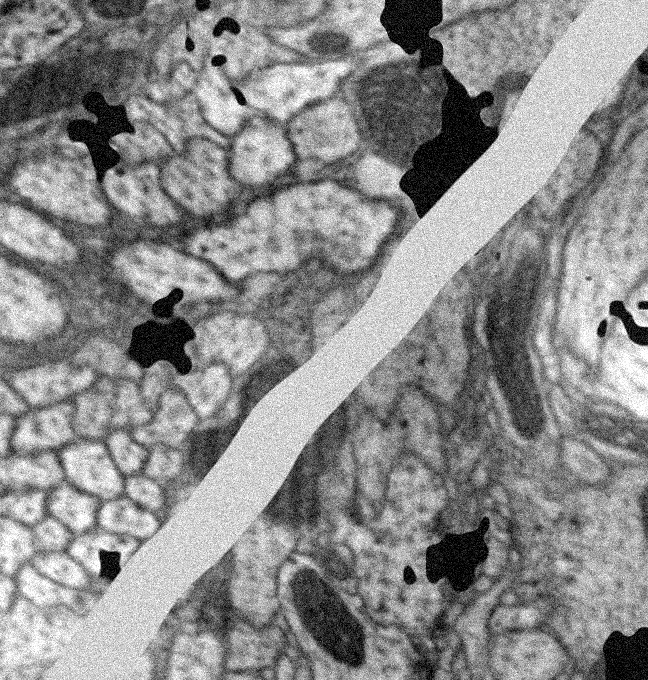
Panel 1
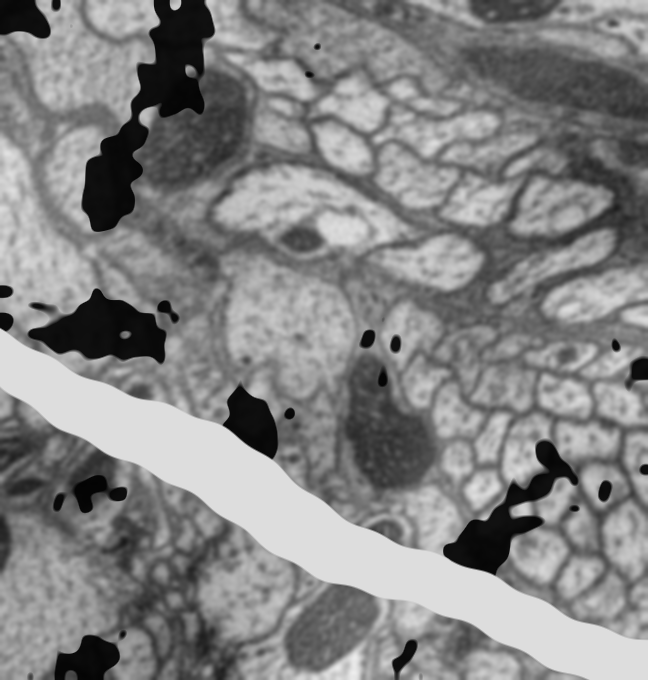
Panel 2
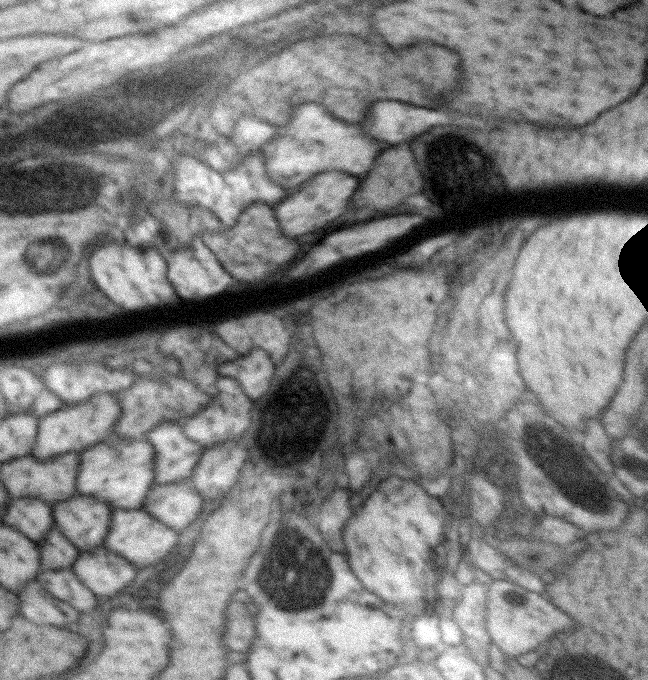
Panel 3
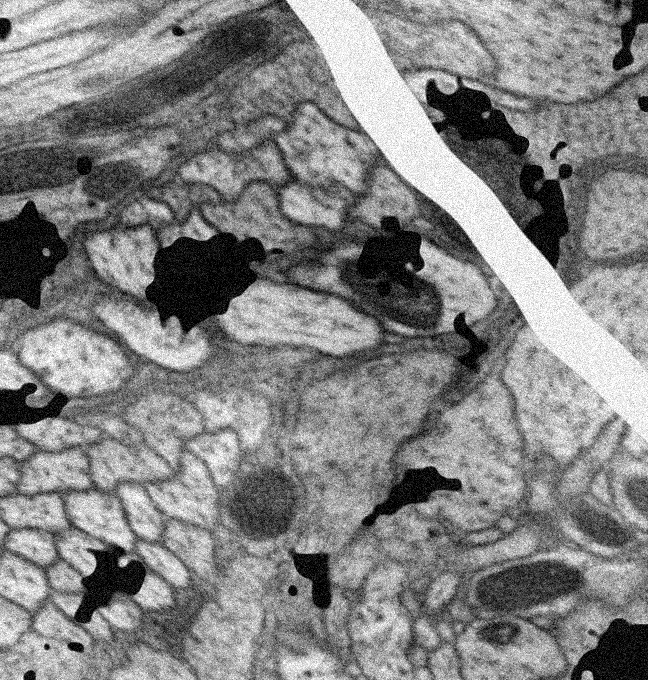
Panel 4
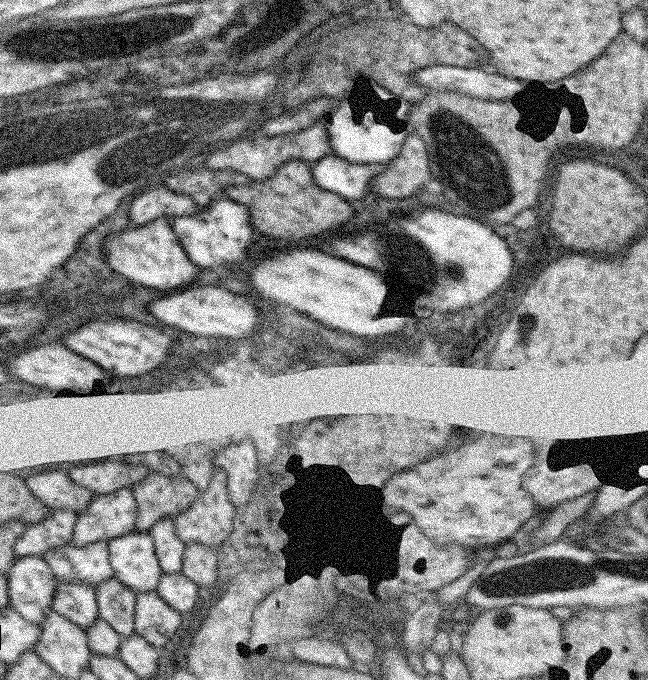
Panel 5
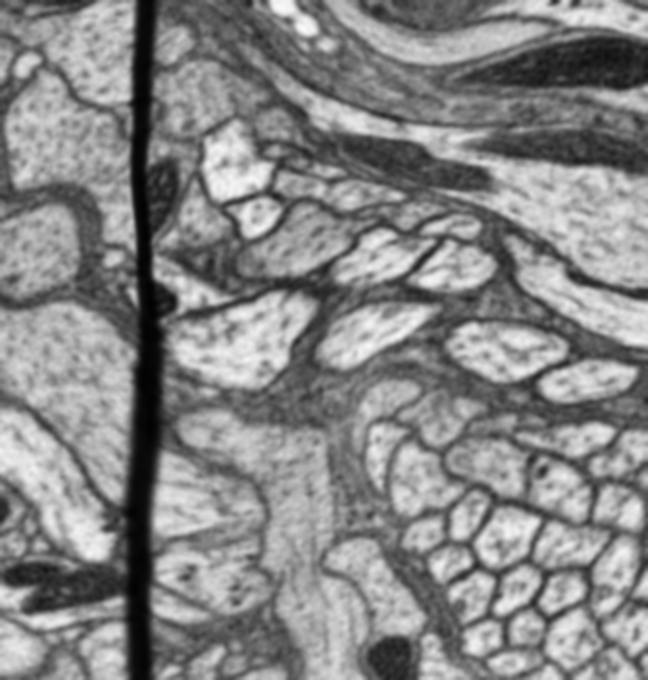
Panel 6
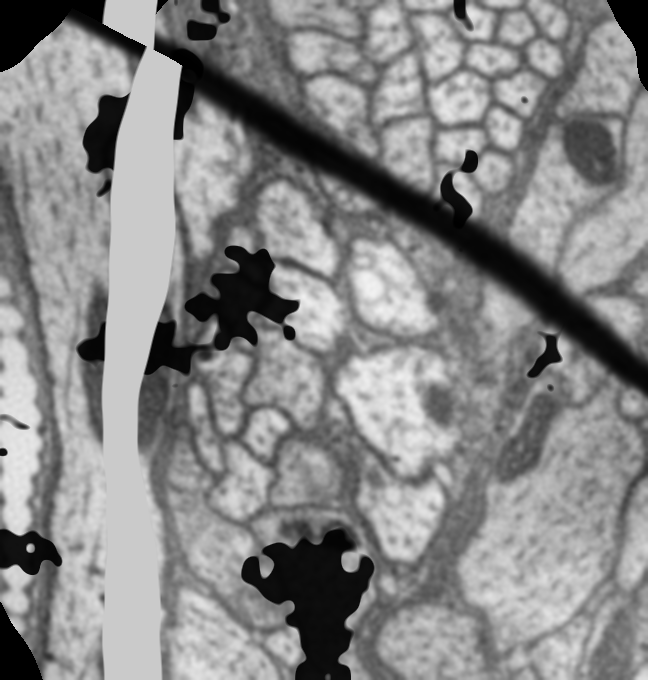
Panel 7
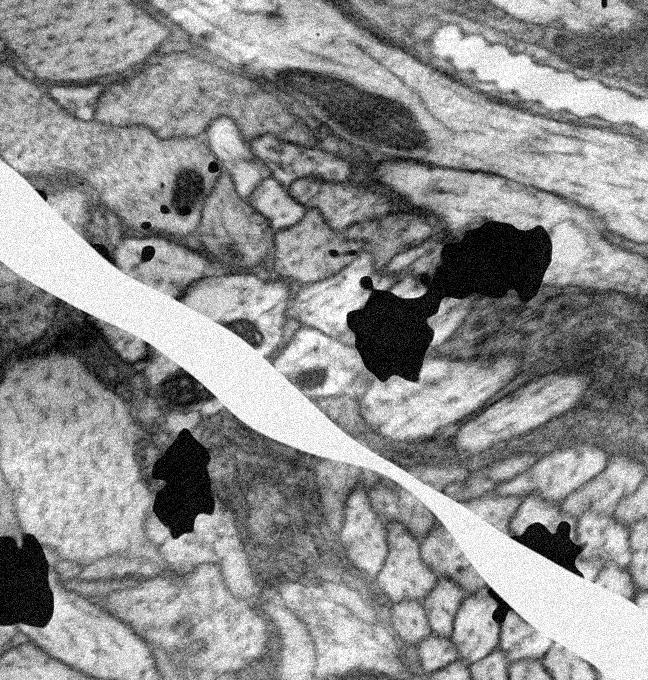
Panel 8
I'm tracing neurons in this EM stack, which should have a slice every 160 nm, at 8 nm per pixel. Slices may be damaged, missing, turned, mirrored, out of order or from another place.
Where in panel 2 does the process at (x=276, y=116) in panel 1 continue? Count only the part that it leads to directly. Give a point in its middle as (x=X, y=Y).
(x=291, y=79)

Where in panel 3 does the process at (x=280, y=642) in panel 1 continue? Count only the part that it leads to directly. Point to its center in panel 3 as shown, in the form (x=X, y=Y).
(x=239, y=631)

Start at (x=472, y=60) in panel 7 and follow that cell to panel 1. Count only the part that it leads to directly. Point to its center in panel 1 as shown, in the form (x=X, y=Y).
(x=74, y=509)

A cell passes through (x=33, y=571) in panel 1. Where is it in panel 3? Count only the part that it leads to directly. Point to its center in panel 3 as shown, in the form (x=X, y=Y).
(x=35, y=604)

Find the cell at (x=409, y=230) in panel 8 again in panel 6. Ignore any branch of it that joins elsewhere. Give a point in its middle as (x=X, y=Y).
(x=405, y=216)

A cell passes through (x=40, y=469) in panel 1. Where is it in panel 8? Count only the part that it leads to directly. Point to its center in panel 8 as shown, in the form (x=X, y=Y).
(x=519, y=638)

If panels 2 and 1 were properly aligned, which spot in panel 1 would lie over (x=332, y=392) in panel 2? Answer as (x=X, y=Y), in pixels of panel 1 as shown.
(x=365, y=440)

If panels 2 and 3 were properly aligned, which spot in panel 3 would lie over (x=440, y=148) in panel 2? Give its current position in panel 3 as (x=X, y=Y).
(x=204, y=195)

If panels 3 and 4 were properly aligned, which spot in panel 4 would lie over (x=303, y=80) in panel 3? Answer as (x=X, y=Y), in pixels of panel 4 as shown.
(x=283, y=67)

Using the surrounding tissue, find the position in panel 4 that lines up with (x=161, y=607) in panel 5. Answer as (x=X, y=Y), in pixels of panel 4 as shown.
(x=153, y=591)

